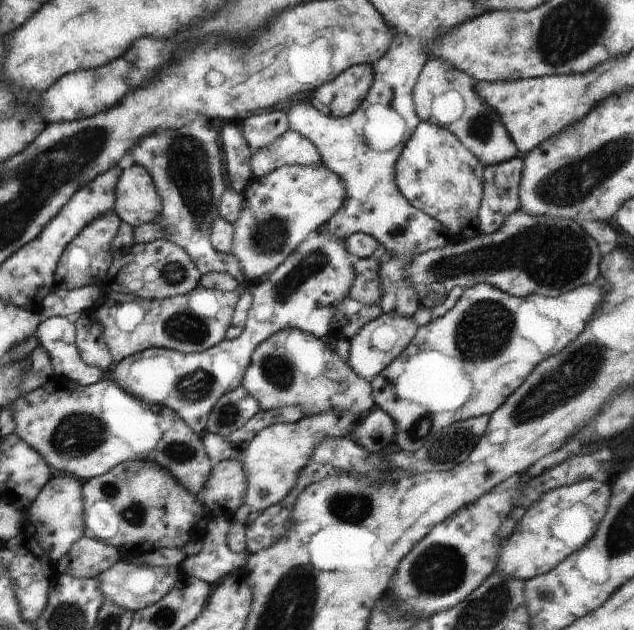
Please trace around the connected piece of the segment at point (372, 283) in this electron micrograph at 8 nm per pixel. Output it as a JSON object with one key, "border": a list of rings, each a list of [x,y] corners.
{"border":[[[376,255],[366,259],[358,259],[353,263],[354,279],[348,296],[353,300],[373,304],[380,301],[382,288],[378,275],[381,262]]]}

